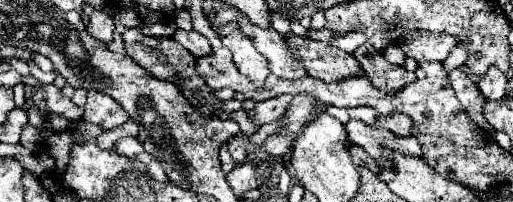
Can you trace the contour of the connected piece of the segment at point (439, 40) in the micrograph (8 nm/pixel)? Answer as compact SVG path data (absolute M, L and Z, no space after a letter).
M422 33L420 37L412 37L408 43L396 43L408 57L420 61L444 61L450 53L450 49L456 45L456 39L450 35L434 35L434 33Z

